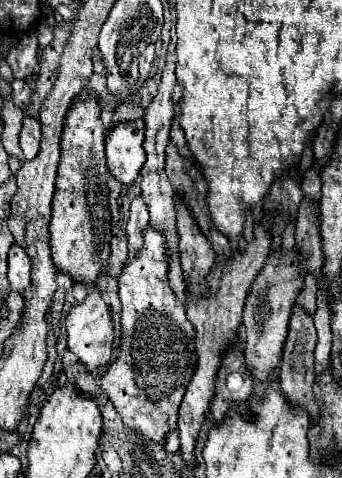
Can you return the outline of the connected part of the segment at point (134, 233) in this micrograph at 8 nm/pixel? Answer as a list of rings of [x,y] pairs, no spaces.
[[[135,197],[131,203],[131,217],[127,223],[127,239],[129,239],[131,257],[135,257],[141,251],[145,227],[149,227],[149,213],[147,213],[145,201],[141,197]]]

